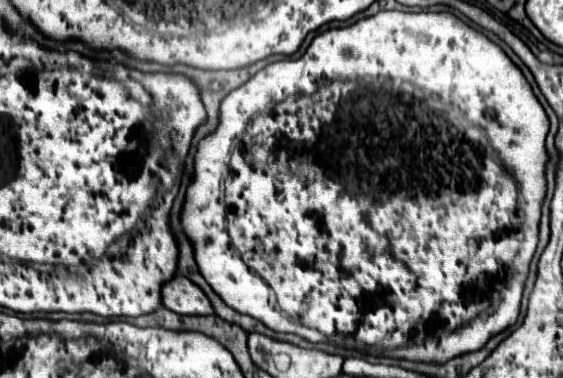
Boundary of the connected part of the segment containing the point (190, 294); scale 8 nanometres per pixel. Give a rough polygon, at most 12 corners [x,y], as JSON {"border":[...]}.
{"border":[[187,278],[165,284],[163,306],[185,316],[211,316],[205,292]]}

